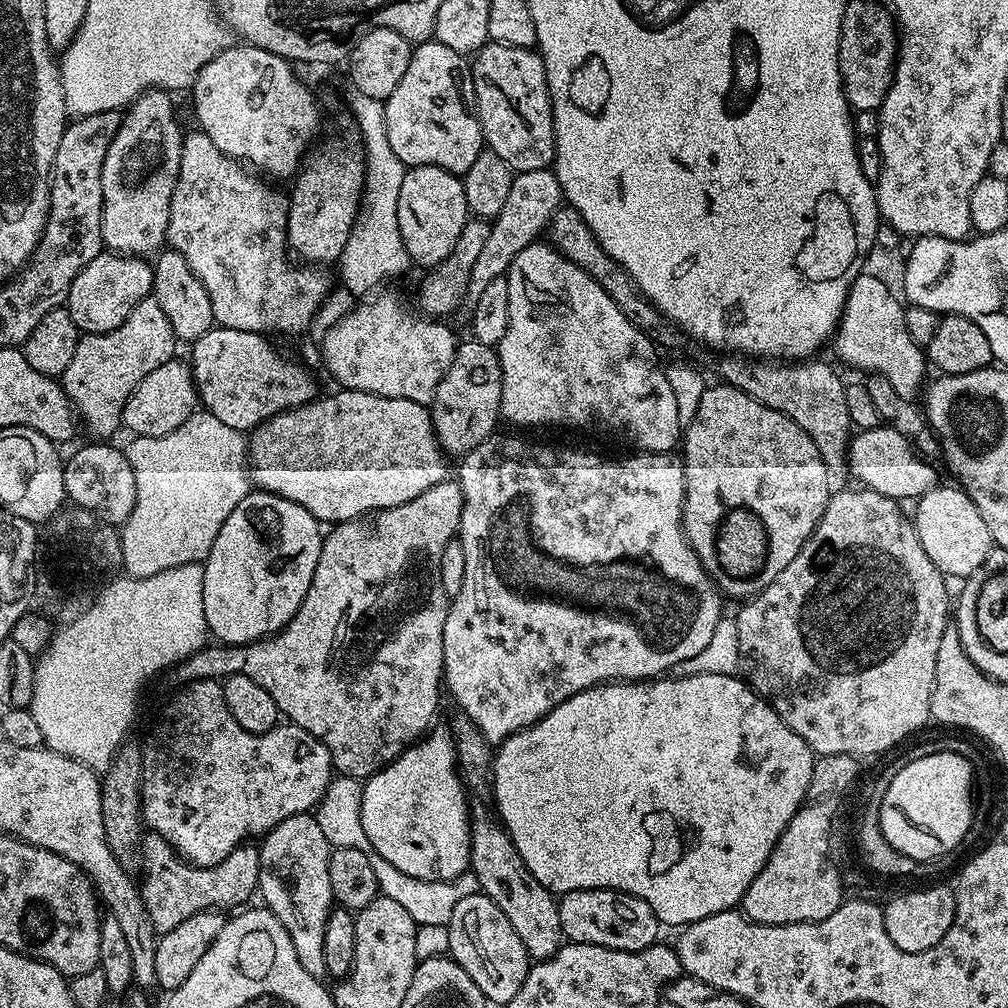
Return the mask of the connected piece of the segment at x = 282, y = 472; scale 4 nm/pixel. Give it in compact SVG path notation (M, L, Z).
M347 390L323 396L270 418L251 433L250 475L263 491L300 504L315 520L335 526L383 508L402 506L449 479L449 457L440 447L432 413L425 405Z

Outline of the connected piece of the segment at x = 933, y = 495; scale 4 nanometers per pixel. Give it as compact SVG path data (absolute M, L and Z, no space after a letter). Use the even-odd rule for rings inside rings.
M959 486L931 488L925 496L915 501L914 507L918 542L922 542L922 550L930 554L930 562L934 562L934 566L938 566L938 570L948 578L973 576L986 562L994 545L990 530L986 530L986 522L982 522L982 514L978 514L978 506L974 506L964 489Z

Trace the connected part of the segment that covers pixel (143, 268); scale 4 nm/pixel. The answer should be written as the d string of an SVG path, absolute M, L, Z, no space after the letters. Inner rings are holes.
M105 250L100 253L98 258L94 258L94 262L90 262L80 271L78 278L70 286L66 311L70 314L70 318L74 318L81 333L118 330L118 326L122 326L122 322L126 322L130 312L147 296L152 295L152 269L153 265L147 259L129 258L111 250Z

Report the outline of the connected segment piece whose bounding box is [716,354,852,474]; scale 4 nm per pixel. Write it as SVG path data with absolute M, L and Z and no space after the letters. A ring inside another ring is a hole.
M724 354L719 357L716 368L720 371L719 379L729 384L731 388L750 394L762 406L770 406L770 410L778 410L786 414L818 446L824 464L829 473L846 464L850 445L850 410L846 410L846 384L840 381L840 376L828 364L823 364L820 358L809 358L803 362L773 362L759 358L741 358L735 354Z

